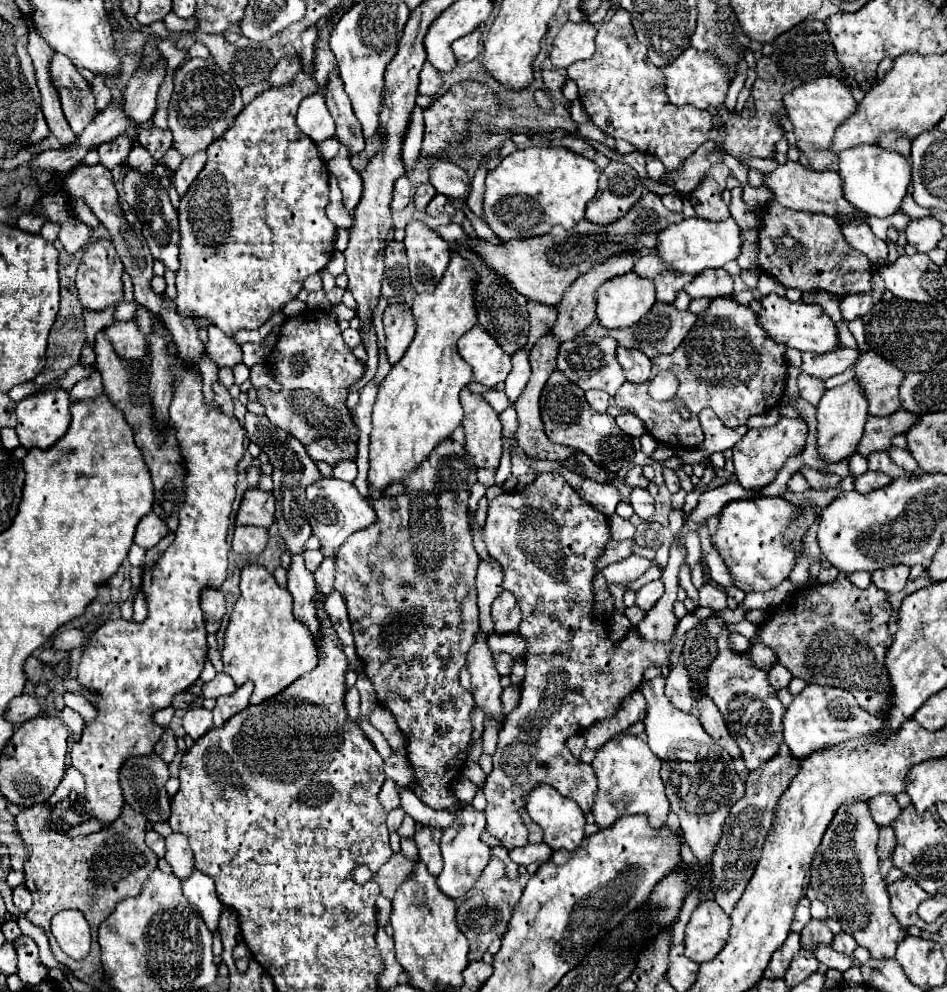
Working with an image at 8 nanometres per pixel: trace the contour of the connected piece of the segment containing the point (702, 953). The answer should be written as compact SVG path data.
M701 901L685 929L685 955L695 961L711 961L727 943L731 919L715 901Z

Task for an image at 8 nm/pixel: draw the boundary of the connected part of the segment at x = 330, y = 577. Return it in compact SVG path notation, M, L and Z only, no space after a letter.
M333 557L321 563L321 567L315 571L315 579L317 579L317 591L323 597L327 597L335 589L335 559Z

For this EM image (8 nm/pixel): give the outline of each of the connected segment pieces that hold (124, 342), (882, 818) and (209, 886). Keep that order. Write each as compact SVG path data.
M119 321L105 327L105 335L109 337L115 353L121 359L141 359L147 353L147 341L141 337L135 321Z
M877 795L869 803L869 813L877 825L891 825L895 817L901 813L893 795Z
M193 871L193 875L181 883L181 889L183 889L183 895L189 897L189 901L199 909L207 929L215 933L219 929L219 917L221 917L223 905L217 899L213 879L207 875L201 875L199 871Z

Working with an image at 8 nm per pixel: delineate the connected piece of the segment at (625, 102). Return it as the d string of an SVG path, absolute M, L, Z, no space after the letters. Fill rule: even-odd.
M617 9L605 23L599 25L597 51L587 61L569 65L567 77L579 87L579 99L589 119L607 135L629 141L637 151L655 155L667 171L675 171L695 149L709 139L713 117L705 109L677 107L665 97L663 75L647 59L647 49L633 33L631 13Z

